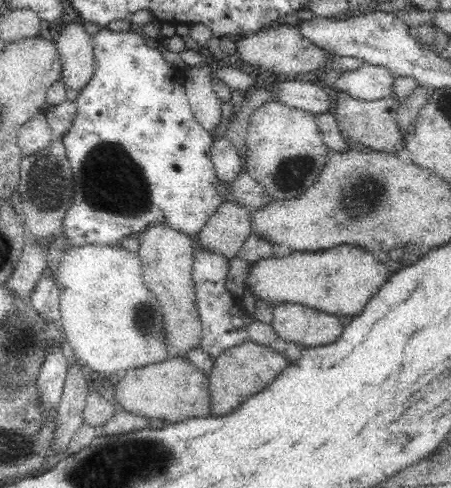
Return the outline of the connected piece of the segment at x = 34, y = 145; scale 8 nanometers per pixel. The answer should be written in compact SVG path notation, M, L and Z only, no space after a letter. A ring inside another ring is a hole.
M44 115L23 123L18 130L17 140L24 158L46 147L52 141L52 130Z

